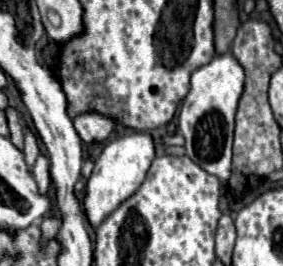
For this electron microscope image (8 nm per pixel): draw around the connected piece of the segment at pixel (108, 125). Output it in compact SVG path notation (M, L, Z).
M87 112L87 114L77 114L75 116L75 130L83 138L85 144L95 146L109 138L109 134L115 128L115 120L109 116L97 114L97 112Z

